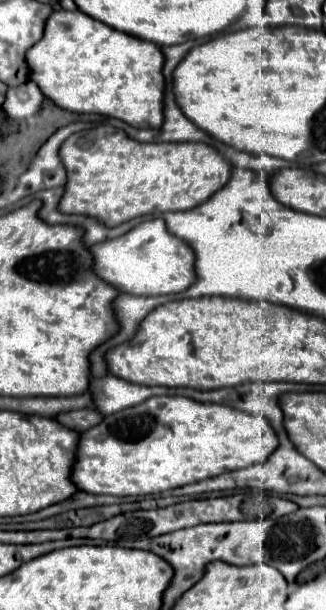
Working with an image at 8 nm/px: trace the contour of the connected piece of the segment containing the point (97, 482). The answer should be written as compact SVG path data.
M151 397L141 405L107 415L103 423L85 431L79 441L77 461L73 465L73 483L79 491L105 495L151 495L175 487L185 487L225 471L243 469L255 463L265 463L279 447L275 429L265 415L251 415L229 405L201 403L189 397Z

